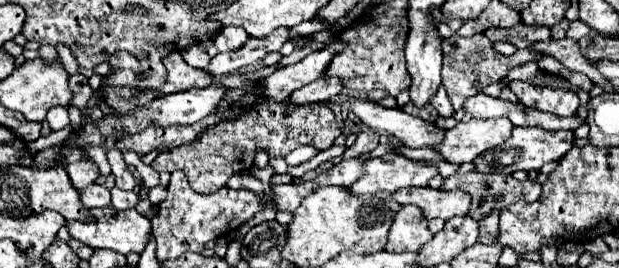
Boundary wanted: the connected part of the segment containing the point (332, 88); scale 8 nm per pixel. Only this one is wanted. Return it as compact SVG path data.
M318 78L302 88L298 88L294 94L290 94L288 102L292 104L314 104L314 102L324 102L334 98L336 94L340 94L342 90L342 80L338 78Z

